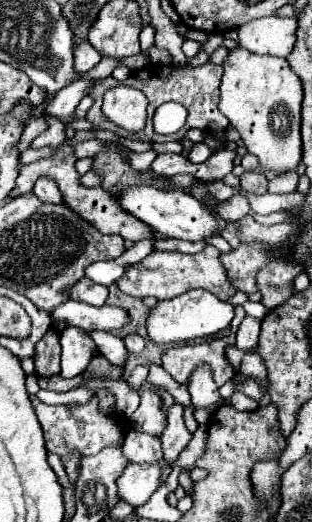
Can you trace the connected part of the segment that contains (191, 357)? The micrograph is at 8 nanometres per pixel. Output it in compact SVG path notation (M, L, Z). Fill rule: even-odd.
M236 307L234 319L232 319L232 335L222 339L212 339L204 343L182 343L172 345L162 355L162 365L166 372L172 373L172 379L178 383L188 383L190 375L198 365L208 365L212 371L212 379L216 387L222 387L230 377L234 377L232 365L226 359L226 347L234 341L236 329L246 317L242 307Z

